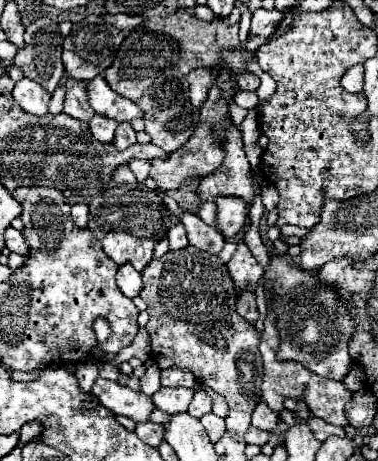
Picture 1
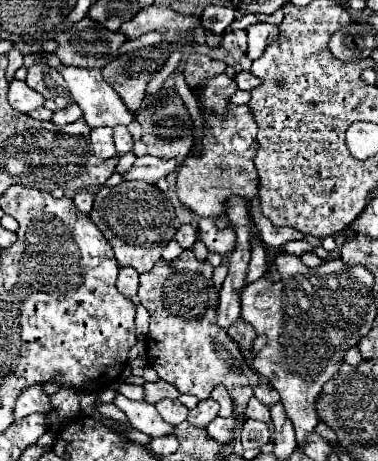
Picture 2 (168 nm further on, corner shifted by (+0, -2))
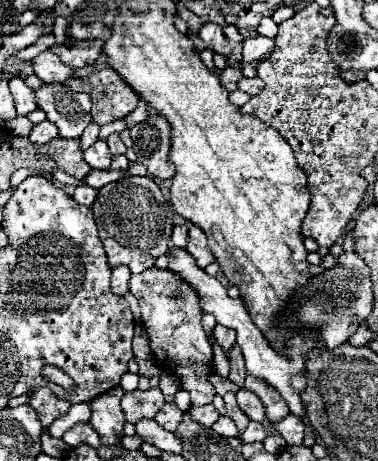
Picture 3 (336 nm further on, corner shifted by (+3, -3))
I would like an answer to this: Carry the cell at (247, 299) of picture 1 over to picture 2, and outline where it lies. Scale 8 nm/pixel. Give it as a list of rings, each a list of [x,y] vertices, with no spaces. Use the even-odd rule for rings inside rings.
[[[239,319],[239,323],[231,325],[231,329],[227,329],[229,335],[239,343],[241,351],[247,355],[251,349],[251,341],[255,339],[255,329],[251,329],[251,325],[247,325],[247,321]]]

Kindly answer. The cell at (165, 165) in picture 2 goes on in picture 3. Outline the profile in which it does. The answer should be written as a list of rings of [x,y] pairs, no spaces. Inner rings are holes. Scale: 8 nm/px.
[[[92,170],[88,174],[88,178],[84,178],[82,182],[92,186],[92,188],[102,188],[106,186],[108,182],[116,182],[118,178],[122,176],[128,176],[128,172],[114,172],[114,170]]]

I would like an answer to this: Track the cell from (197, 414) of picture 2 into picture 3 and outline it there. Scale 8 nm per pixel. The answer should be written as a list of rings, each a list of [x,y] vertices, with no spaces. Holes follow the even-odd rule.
[[[212,404],[198,406],[198,408],[190,408],[190,414],[192,414],[192,418],[194,418],[196,422],[200,422],[200,424],[204,424],[204,426],[208,426],[208,428],[220,418],[218,410],[216,410]]]

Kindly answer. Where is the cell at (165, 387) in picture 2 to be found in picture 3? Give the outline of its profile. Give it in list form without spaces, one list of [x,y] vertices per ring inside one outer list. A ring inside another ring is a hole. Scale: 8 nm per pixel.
[[[150,388],[146,392],[142,390],[126,392],[122,398],[122,410],[126,412],[126,420],[130,424],[140,422],[142,418],[154,418],[162,406],[164,394],[160,392],[160,388]]]

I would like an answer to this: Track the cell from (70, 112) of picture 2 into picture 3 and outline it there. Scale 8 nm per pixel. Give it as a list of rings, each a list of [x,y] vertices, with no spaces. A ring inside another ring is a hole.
[[[44,120],[44,122],[40,122],[40,124],[36,124],[34,128],[32,128],[32,132],[30,132],[30,136],[28,136],[28,140],[32,142],[32,144],[48,144],[52,138],[56,138],[58,136],[58,130],[56,130],[56,126],[52,124],[52,122],[48,122],[48,120]]]

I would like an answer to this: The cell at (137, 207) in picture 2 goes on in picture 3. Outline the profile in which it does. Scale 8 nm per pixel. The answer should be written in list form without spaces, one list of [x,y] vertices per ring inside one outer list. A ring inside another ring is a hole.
[[[130,176],[100,188],[94,200],[94,218],[112,268],[124,264],[132,270],[132,274],[140,274],[152,268],[154,260],[170,248],[170,234],[174,228],[172,208],[150,176]]]

